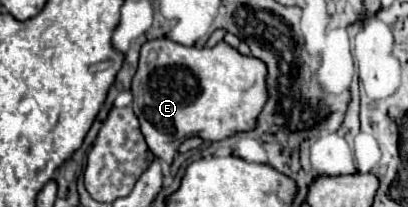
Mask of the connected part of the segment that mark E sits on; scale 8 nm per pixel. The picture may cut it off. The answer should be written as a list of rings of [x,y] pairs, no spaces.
[[[170,39],[146,41],[140,49],[140,61],[130,91],[134,97],[132,107],[140,121],[140,131],[148,143],[148,149],[158,159],[164,159],[166,165],[172,163],[174,155],[178,153],[178,145],[188,137],[198,135],[206,141],[220,141],[238,131],[250,131],[256,127],[256,115],[268,99],[264,63],[260,63],[260,59],[252,59],[250,55],[240,55],[224,41],[202,49],[184,47]]]

